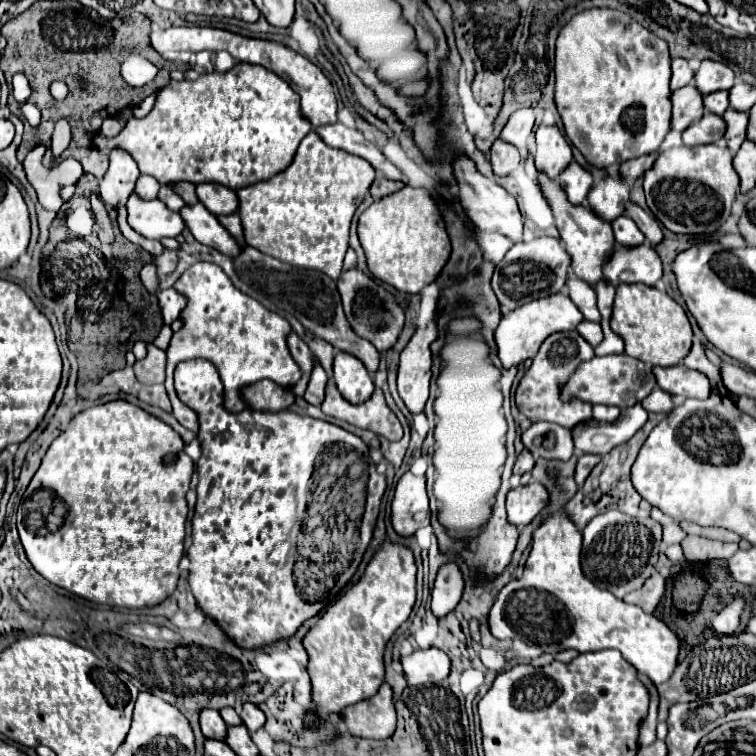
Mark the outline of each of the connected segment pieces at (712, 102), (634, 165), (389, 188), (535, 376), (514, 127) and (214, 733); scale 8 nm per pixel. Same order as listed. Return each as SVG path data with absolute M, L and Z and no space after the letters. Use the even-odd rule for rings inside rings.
M712 92L704 96L704 108L710 110L712 114L722 116L728 108L728 92Z
M650 154L650 156L642 156L642 158L636 158L636 160L624 162L620 166L620 170L618 170L620 172L620 178L624 178L624 180L636 180L636 178L644 176L644 172L648 168L652 168L654 160L656 160L656 154Z
M378 174L378 176L376 176L376 180L372 182L370 194L372 194L374 198L382 198L382 196L386 196L386 194L392 194L392 192L400 190L402 186L404 186L404 182L392 182L392 180L388 180L386 176Z
M576 330L550 334L542 342L538 354L532 360L532 366L526 370L526 374L522 376L522 380L516 388L518 410L530 422L546 420L546 422L554 422L554 424L560 424L570 430L580 422L592 420L592 404L590 402L580 402L578 398L562 400L564 382L568 382L570 374L576 372L576 366L580 366L580 362L586 362L588 358L594 358L594 348L588 346L588 342L584 342L584 338L580 338L580 334Z
M532 108L518 110L516 114L512 114L508 124L504 126L500 140L508 142L516 148L524 148L530 132L532 132L532 126L534 126L534 110Z
M204 708L200 712L200 728L202 728L202 734L206 738L224 740L224 736L226 736L226 724L224 724L224 720L220 718L220 714L216 710Z

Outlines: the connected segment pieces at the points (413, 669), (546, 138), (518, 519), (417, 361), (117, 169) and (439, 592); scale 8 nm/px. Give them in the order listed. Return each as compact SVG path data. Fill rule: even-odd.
M438 648L416 650L414 654L404 656L400 662L406 682L412 686L440 682L450 674L450 658Z
M540 126L536 132L536 168L556 178L572 162L572 150L556 126Z
M526 484L508 492L506 510L508 520L514 526L530 524L546 506L550 504L550 494L542 484Z
M432 320L426 330L416 330L412 340L400 354L398 394L404 400L410 414L420 414L428 400L428 388L432 378L430 344L434 340L436 340L436 326Z
M114 148L110 152L110 168L100 180L98 194L106 204L110 206L122 206L126 204L128 196L134 190L134 184L140 176L140 170L136 166L136 160L120 148Z
M456 562L442 564L436 574L430 598L430 606L436 618L442 618L456 608L456 604L462 598L462 590L464 590L464 578L460 566Z

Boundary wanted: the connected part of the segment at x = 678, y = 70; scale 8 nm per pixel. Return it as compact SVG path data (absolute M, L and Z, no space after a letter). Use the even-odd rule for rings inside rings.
M682 58L672 60L672 80L670 80L670 90L678 90L686 84L690 84L694 78L692 70L688 68L688 62Z

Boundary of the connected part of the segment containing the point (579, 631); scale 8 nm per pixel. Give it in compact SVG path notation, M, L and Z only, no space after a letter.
M554 514L534 532L534 544L520 578L510 580L498 594L490 616L490 632L500 638L522 638L538 644L544 652L562 650L594 652L602 648L620 650L640 674L646 674L656 686L666 682L678 660L680 642L676 634L656 616L642 612L638 606L618 600L608 590L600 590L588 580L580 566L582 534L562 514Z

